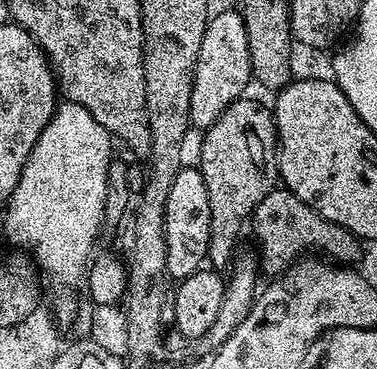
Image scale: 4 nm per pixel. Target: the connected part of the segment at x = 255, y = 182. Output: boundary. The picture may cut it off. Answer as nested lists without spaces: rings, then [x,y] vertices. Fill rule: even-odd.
[[[239,99],[229,109],[225,109],[225,113],[211,127],[206,128],[199,149],[197,166],[209,196],[210,229],[216,234],[235,234],[241,227],[240,222],[250,216],[256,205],[274,190],[277,183],[274,114],[249,99]],[[257,118],[260,139],[251,142],[247,131],[254,127],[254,119]]]

